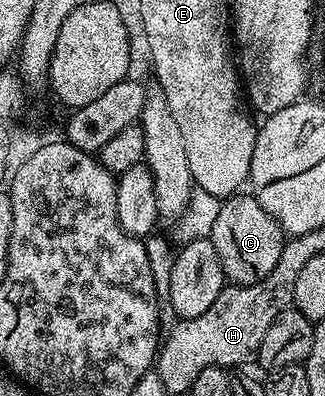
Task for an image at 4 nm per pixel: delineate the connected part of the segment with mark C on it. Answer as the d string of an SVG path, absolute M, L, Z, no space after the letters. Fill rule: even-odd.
M239 192L222 202L209 235L210 243L216 248L216 256L220 256L227 283L236 286L247 286L264 280L264 276L276 268L286 239L281 224L268 216L264 208L260 208L250 192Z

